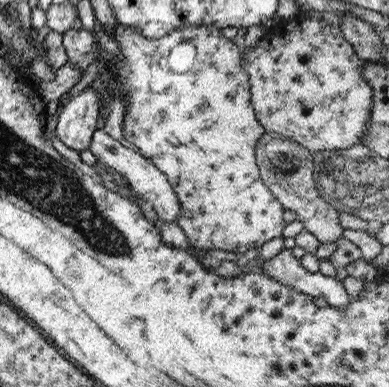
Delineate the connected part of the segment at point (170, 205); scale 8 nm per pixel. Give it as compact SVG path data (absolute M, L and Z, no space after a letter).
M96 129L92 133L88 150L94 155L96 163L102 164L102 166L106 166L120 174L120 177L126 180L126 186L152 206L158 218L168 223L175 223L175 217L179 212L179 201L176 194L168 184L166 177L154 165L151 165L145 157L126 149L117 140L109 137L102 129Z

